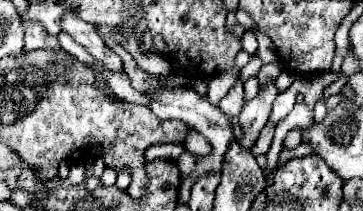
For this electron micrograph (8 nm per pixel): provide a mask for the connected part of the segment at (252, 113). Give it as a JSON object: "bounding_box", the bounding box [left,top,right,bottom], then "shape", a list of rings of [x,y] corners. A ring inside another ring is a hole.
{"bounding_box":[238,81,278,149],"shape":[[[270,81],[264,89],[260,89],[260,93],[252,101],[248,101],[244,105],[244,111],[240,113],[242,137],[238,139],[238,145],[242,149],[250,149],[256,143],[260,131],[268,123],[268,117],[270,117],[270,111],[272,111],[272,103],[274,103],[276,95],[278,95],[276,83]]]}

